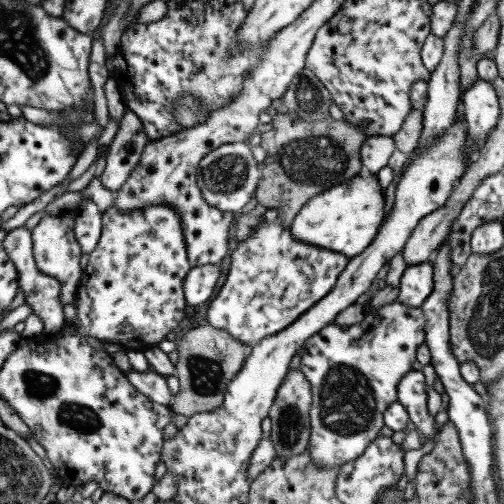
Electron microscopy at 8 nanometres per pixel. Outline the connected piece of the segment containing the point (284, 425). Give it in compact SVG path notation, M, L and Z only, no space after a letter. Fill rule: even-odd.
M289 370L282 384L277 390L274 404L270 408L268 418L271 419L271 434L276 457L292 457L304 451L311 438L310 409L312 406L312 387L302 370Z

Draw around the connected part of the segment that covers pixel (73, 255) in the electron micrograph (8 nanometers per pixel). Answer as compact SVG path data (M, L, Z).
M66 212L55 217L44 215L31 230L31 233L33 255L38 270L58 279L62 283L62 286L60 286L61 304L71 303L75 307L74 303L78 296L78 285L80 285L83 273L80 267L80 258L82 258L83 251L74 234L73 214Z

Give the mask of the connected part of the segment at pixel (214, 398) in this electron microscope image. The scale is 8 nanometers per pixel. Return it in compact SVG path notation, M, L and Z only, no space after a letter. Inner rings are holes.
M203 322L192 328L178 343L179 362L175 366L180 381L180 390L171 402L174 414L191 417L193 414L216 410L224 402L228 382L239 374L249 353L248 346L239 342L226 330L213 328Z

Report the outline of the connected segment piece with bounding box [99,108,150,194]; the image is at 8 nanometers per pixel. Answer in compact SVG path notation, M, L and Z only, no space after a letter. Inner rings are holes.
M126 108L106 155L106 165L99 176L102 186L116 194L128 179L130 171L140 162L142 151L150 140L138 114Z

